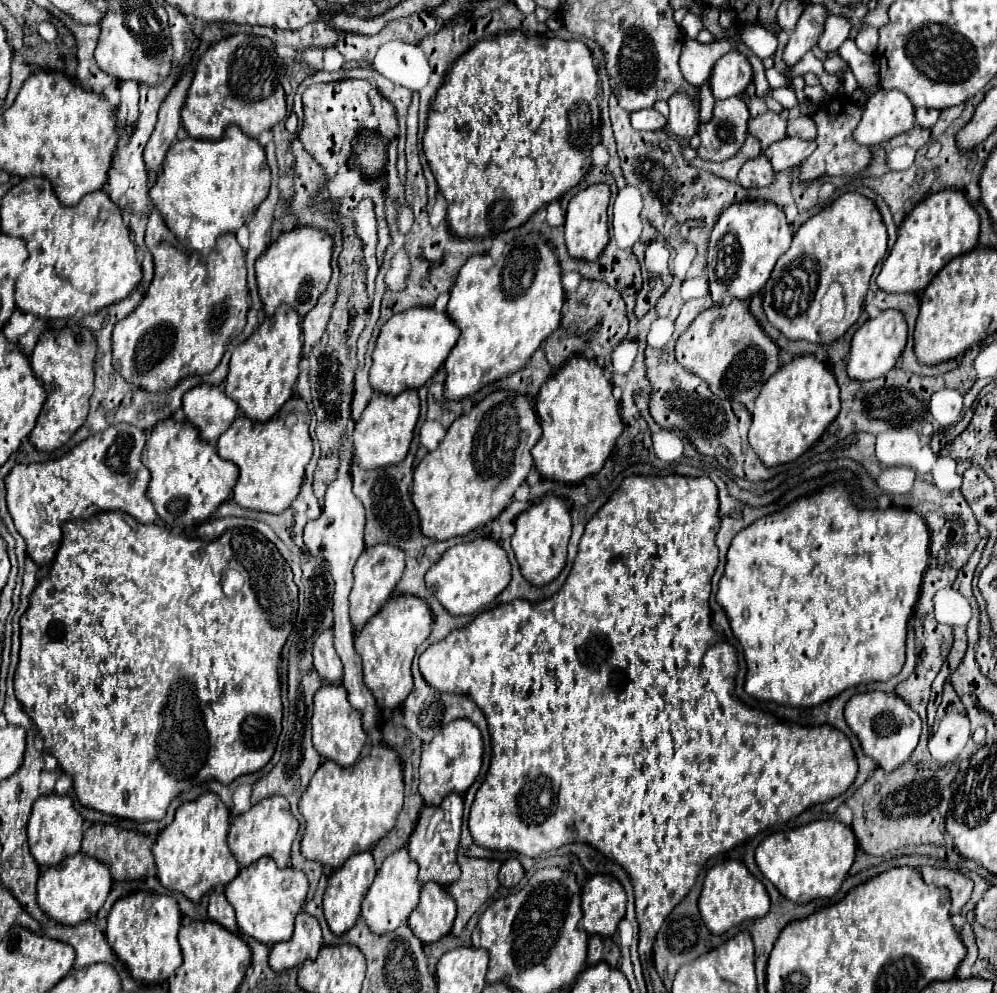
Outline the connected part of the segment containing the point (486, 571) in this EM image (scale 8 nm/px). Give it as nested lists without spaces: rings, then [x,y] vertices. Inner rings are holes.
[[[477,538],[473,542],[457,544],[449,548],[425,574],[427,588],[437,596],[437,600],[455,616],[473,614],[481,606],[495,600],[511,582],[511,564],[507,552],[493,538]]]

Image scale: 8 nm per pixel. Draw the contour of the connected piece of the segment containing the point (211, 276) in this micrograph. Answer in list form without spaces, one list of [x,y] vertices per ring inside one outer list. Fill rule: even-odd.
[[[149,200],[145,244],[155,260],[155,276],[143,302],[113,328],[117,372],[149,392],[171,390],[185,376],[213,372],[227,344],[241,334],[249,310],[245,252],[235,234],[219,236],[209,256],[193,260],[169,242],[167,232],[161,212]]]

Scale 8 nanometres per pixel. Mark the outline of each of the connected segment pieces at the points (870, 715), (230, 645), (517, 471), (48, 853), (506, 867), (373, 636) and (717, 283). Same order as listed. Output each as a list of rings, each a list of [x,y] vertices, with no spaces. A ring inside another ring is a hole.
[[[867,692],[867,694],[853,696],[845,708],[845,720],[851,732],[859,738],[865,756],[875,760],[877,766],[883,768],[885,772],[893,772],[905,760],[909,760],[921,736],[919,714],[913,712],[913,708],[909,708],[909,704],[905,704],[895,694]]]
[[[99,512],[91,518],[85,518],[85,520],[69,520],[63,524],[63,540],[61,540],[61,546],[57,550],[57,556],[51,564],[51,570],[49,574],[37,584],[37,588],[33,590],[33,594],[29,596],[29,608],[27,612],[21,616],[21,652],[19,652],[19,666],[17,666],[17,672],[15,672],[15,692],[17,692],[17,700],[21,702],[25,714],[33,720],[33,724],[37,726],[37,732],[43,740],[43,746],[45,746],[45,752],[49,752],[51,756],[57,758],[59,766],[63,768],[63,772],[67,772],[71,778],[73,778],[73,788],[75,788],[75,794],[79,798],[79,802],[87,808],[93,808],[93,810],[99,810],[103,814],[111,814],[111,816],[119,816],[119,818],[129,818],[129,820],[135,820],[135,822],[147,822],[147,820],[161,820],[167,812],[167,806],[169,802],[179,794],[183,792],[187,786],[191,784],[199,784],[199,782],[205,782],[205,780],[219,780],[221,784],[231,784],[235,778],[243,776],[243,774],[253,774],[257,770],[261,770],[273,756],[275,752],[275,744],[277,744],[277,736],[281,732],[281,690],[279,690],[279,656],[281,656],[281,648],[293,628],[293,622],[295,622],[295,616],[297,616],[297,586],[293,582],[293,572],[291,568],[287,566],[287,562],[281,558],[281,554],[277,552],[277,548],[265,540],[259,532],[255,532],[253,528],[231,528],[229,532],[225,532],[223,536],[219,536],[215,542],[209,542],[205,546],[205,542],[196,538],[188,538],[184,534],[173,536],[165,528],[157,526],[157,524],[141,524],[137,522],[133,516],[129,516],[127,512]],[[227,570],[239,570],[243,576],[245,576],[245,584],[243,588],[235,594],[235,596],[225,596],[223,590],[221,590],[221,576],[227,572]]]
[[[495,390],[469,414],[459,416],[437,450],[415,468],[411,500],[419,512],[421,532],[433,540],[447,540],[495,520],[533,468],[531,448],[539,438],[535,410],[519,392]]]
[[[55,792],[43,794],[33,804],[27,836],[29,836],[31,854],[37,860],[37,864],[41,864],[41,866],[57,866],[65,858],[79,852],[81,836],[83,836],[83,818],[73,808],[73,802],[71,802],[69,796],[59,796]]]
[[[509,858],[499,870],[499,884],[505,888],[517,886],[521,878],[523,878],[523,866],[519,864],[517,858]]]
[[[397,596],[389,598],[387,604],[373,616],[355,638],[355,650],[363,660],[363,680],[371,688],[379,708],[397,708],[411,692],[411,662],[417,648],[427,640],[431,632],[433,616],[429,604],[419,596]]]
[[[761,200],[731,204],[719,216],[709,238],[707,272],[713,304],[729,304],[733,298],[747,300],[759,292],[769,280],[777,258],[789,250],[791,238],[793,230],[777,204]]]

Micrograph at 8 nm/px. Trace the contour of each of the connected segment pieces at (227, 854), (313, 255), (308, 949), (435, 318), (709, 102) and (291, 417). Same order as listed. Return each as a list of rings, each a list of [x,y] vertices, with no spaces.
[[[213,792],[201,794],[193,802],[181,804],[175,812],[175,820],[157,836],[153,846],[157,878],[163,888],[181,892],[191,902],[199,902],[203,894],[215,886],[229,884],[237,876],[239,864],[227,846],[227,834],[229,810]]]
[[[295,226],[281,232],[275,242],[257,258],[255,276],[257,288],[267,314],[273,314],[279,304],[289,304],[303,318],[319,300],[325,286],[331,280],[331,256],[333,256],[333,236],[325,230],[313,226]]]
[[[299,912],[295,918],[295,932],[287,942],[277,942],[269,954],[269,966],[275,972],[301,966],[305,960],[315,960],[321,948],[321,928],[319,922],[307,914]]]
[[[417,306],[395,314],[385,322],[375,342],[373,366],[369,374],[371,386],[381,394],[399,394],[405,388],[421,388],[441,368],[457,338],[459,328],[447,312],[437,312],[431,306]]]
[[[705,80],[705,84],[701,84],[701,92],[699,92],[699,108],[701,108],[701,122],[709,120],[709,116],[713,114],[713,92],[709,90],[709,80]]]
[[[293,396],[271,420],[253,422],[245,416],[233,420],[217,444],[219,456],[237,464],[239,480],[233,488],[233,502],[241,508],[281,514],[299,494],[305,468],[313,456],[309,438],[309,408],[303,398]]]

